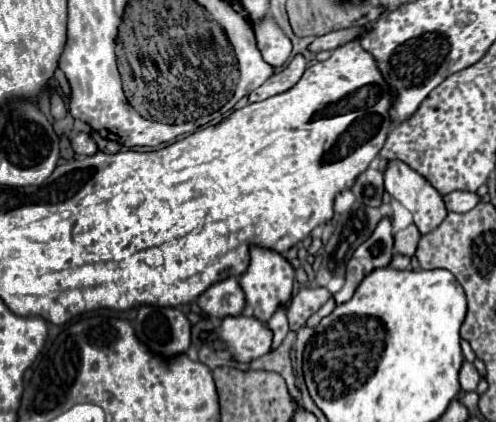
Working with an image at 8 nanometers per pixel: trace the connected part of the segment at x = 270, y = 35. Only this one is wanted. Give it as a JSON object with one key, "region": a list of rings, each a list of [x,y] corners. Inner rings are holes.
{"region":[[[269,17],[255,21],[253,31],[255,31],[257,47],[263,55],[263,59],[271,67],[281,67],[291,55],[291,41],[283,35],[283,31],[277,27],[277,23]]]}

